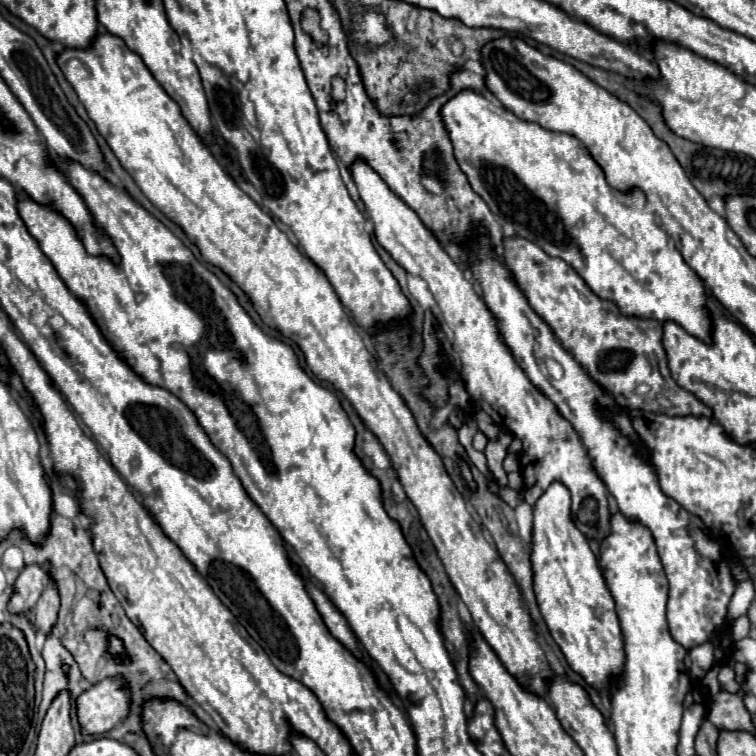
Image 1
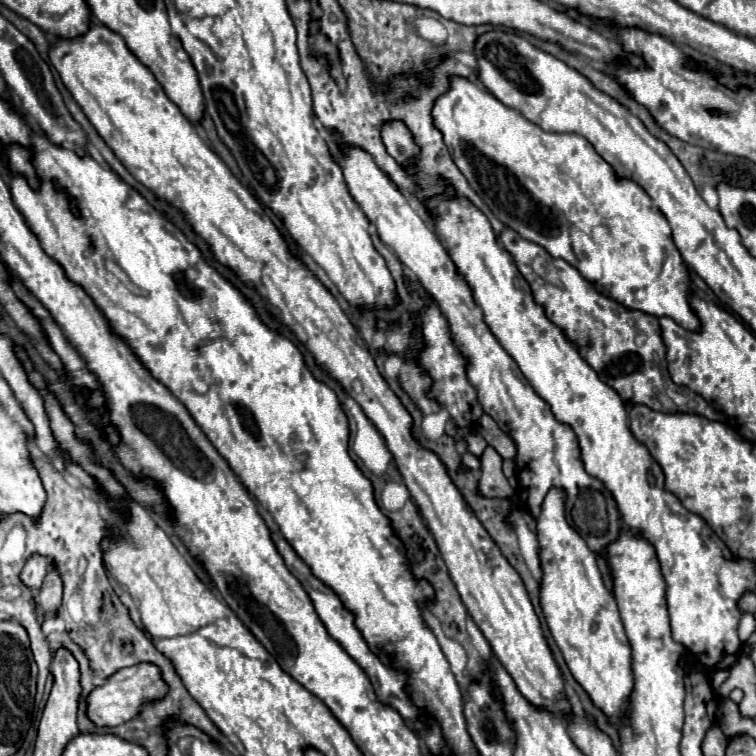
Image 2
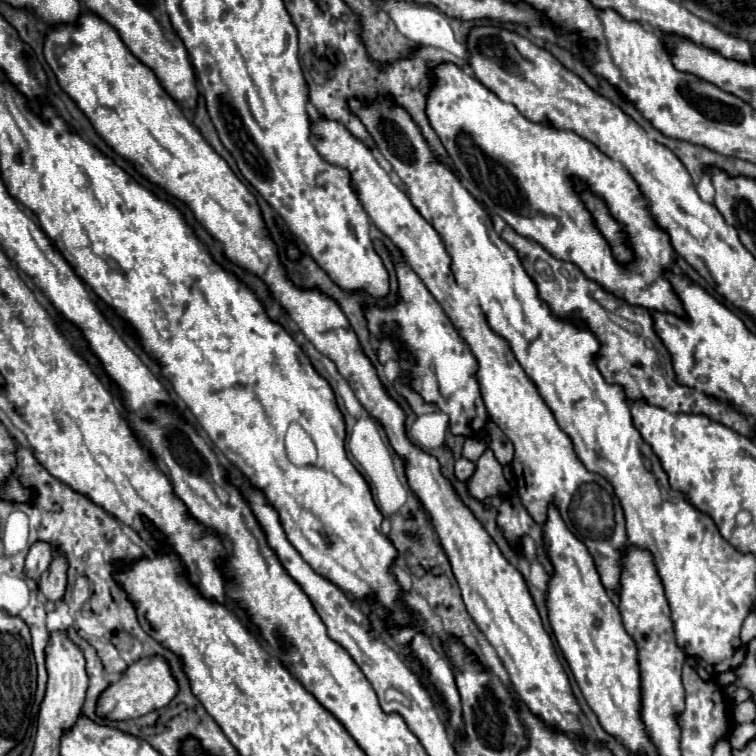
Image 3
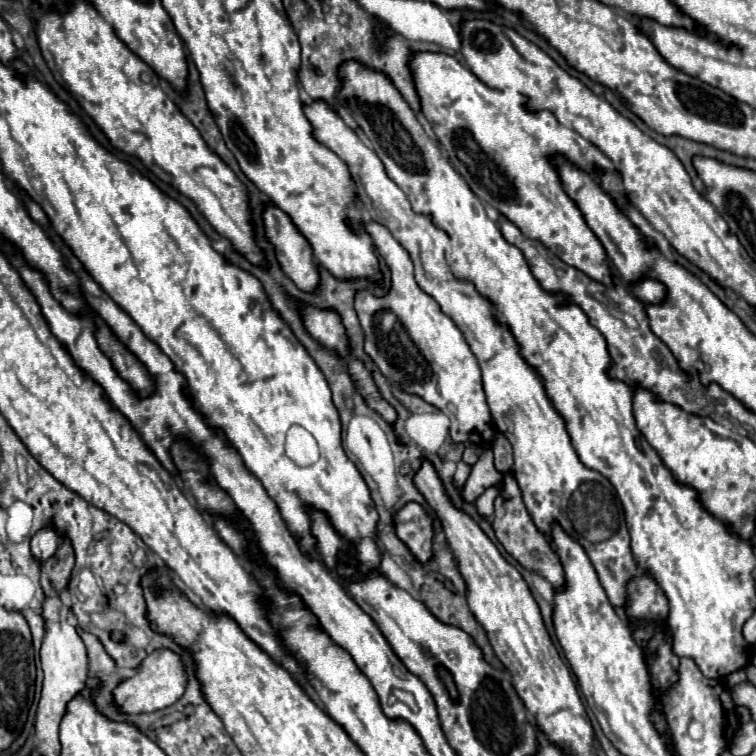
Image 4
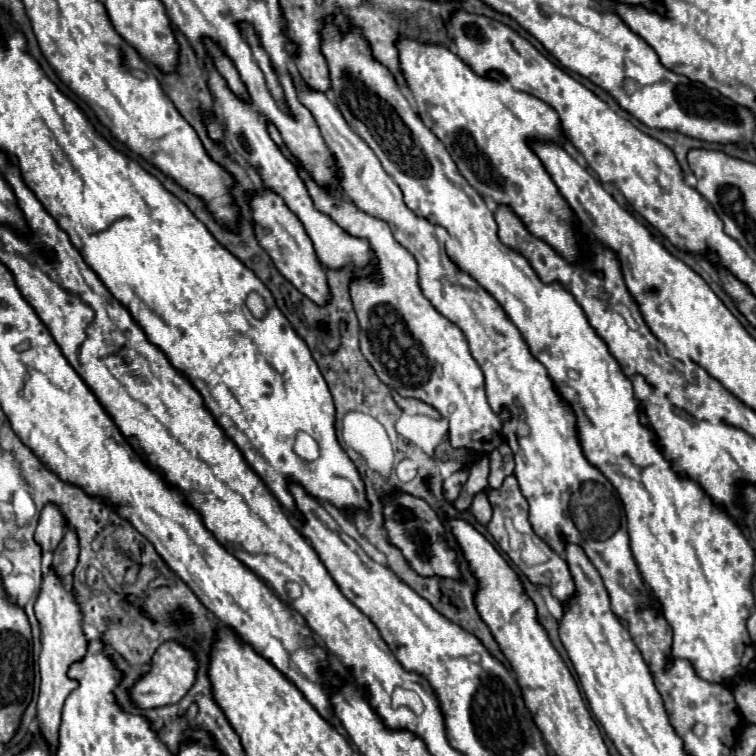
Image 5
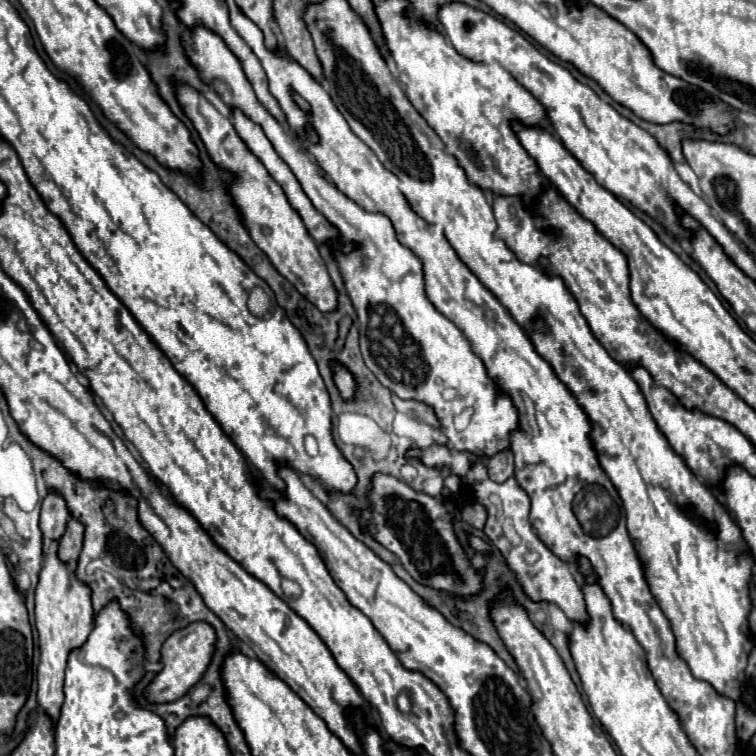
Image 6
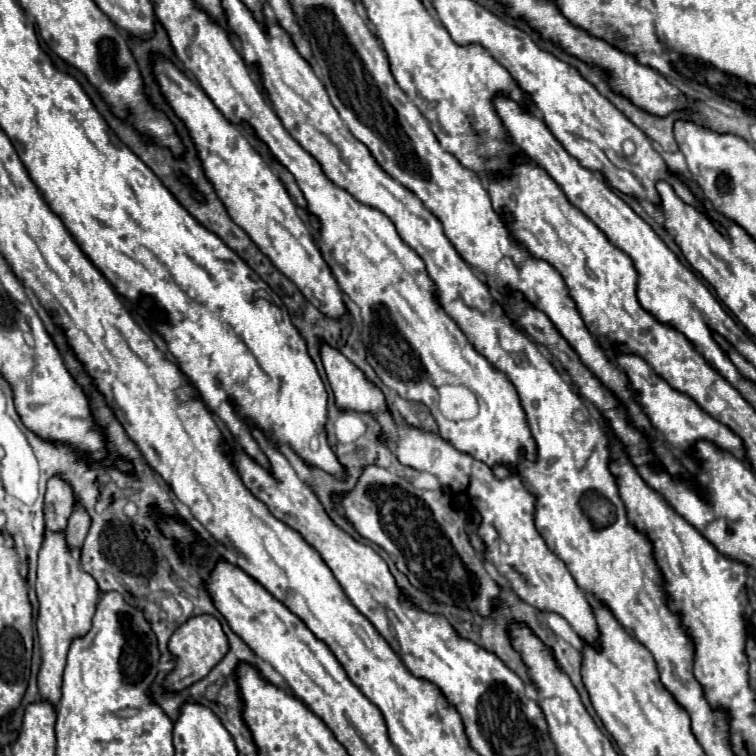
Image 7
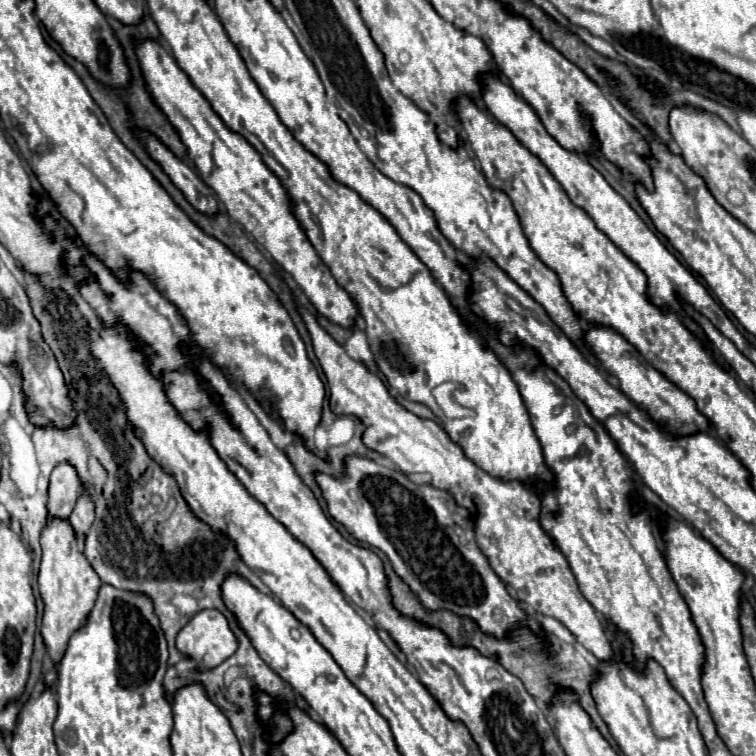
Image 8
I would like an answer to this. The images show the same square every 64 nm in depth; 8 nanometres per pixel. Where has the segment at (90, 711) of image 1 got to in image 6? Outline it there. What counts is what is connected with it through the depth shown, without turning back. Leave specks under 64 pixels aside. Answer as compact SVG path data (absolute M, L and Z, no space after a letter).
M194 622L184 630L174 632L160 650L162 656L162 670L154 676L154 680L144 688L144 698L150 704L164 704L164 702L174 702L182 698L204 674L206 666L210 664L212 652L214 652L214 628L206 622Z

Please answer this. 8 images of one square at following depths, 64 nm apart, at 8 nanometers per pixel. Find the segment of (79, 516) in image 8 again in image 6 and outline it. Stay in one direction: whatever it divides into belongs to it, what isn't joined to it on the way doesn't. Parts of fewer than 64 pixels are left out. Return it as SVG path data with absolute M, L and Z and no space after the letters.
M70 518L66 532L58 542L58 556L70 568L76 566L76 562L78 562L78 556L82 550L82 540L84 540L84 526L78 520Z

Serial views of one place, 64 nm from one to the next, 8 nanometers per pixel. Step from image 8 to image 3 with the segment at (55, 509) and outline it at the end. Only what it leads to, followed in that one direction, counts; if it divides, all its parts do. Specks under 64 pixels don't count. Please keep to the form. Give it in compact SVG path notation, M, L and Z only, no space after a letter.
M36 542L34 546L30 546L28 554L26 554L26 566L24 572L28 578L32 580L40 580L40 576L46 572L46 568L52 562L52 548L46 542Z

